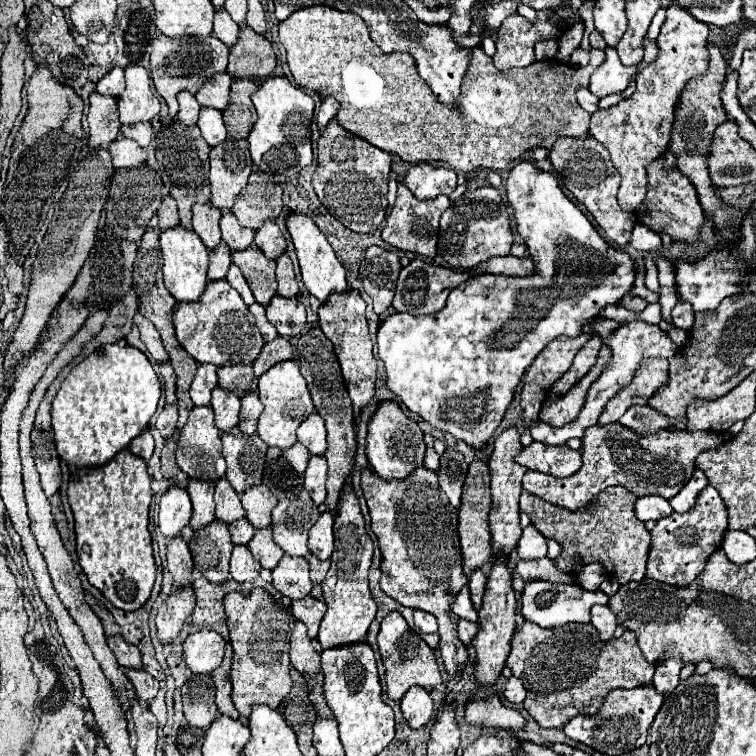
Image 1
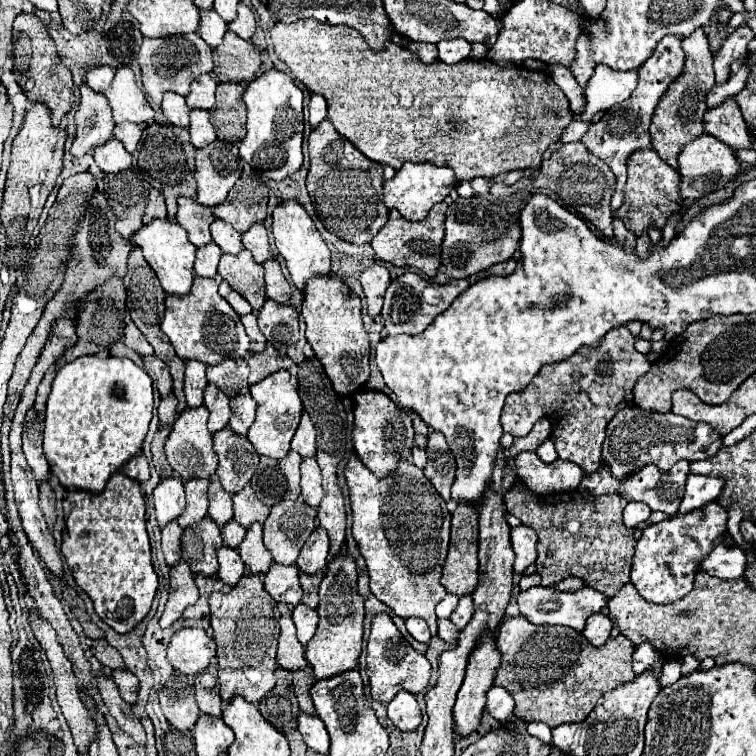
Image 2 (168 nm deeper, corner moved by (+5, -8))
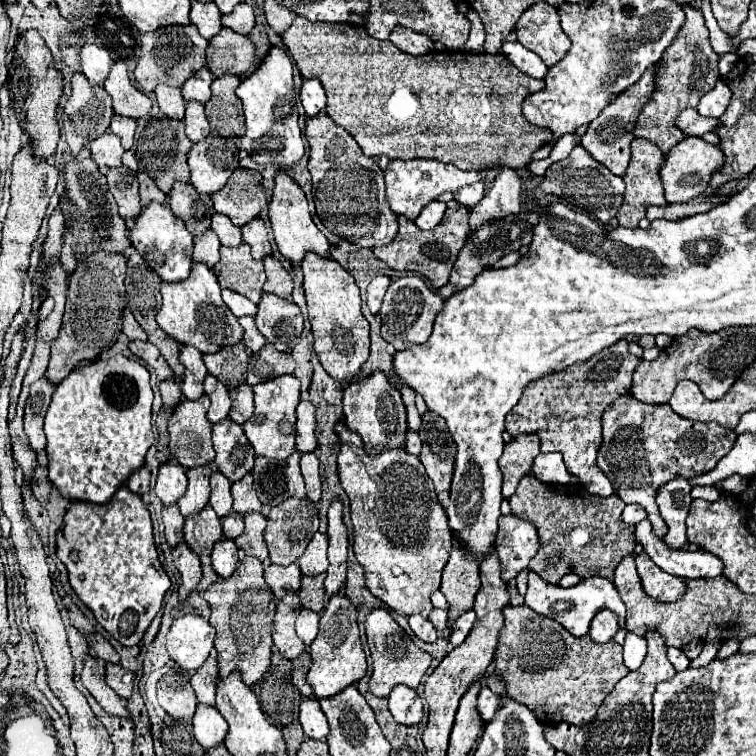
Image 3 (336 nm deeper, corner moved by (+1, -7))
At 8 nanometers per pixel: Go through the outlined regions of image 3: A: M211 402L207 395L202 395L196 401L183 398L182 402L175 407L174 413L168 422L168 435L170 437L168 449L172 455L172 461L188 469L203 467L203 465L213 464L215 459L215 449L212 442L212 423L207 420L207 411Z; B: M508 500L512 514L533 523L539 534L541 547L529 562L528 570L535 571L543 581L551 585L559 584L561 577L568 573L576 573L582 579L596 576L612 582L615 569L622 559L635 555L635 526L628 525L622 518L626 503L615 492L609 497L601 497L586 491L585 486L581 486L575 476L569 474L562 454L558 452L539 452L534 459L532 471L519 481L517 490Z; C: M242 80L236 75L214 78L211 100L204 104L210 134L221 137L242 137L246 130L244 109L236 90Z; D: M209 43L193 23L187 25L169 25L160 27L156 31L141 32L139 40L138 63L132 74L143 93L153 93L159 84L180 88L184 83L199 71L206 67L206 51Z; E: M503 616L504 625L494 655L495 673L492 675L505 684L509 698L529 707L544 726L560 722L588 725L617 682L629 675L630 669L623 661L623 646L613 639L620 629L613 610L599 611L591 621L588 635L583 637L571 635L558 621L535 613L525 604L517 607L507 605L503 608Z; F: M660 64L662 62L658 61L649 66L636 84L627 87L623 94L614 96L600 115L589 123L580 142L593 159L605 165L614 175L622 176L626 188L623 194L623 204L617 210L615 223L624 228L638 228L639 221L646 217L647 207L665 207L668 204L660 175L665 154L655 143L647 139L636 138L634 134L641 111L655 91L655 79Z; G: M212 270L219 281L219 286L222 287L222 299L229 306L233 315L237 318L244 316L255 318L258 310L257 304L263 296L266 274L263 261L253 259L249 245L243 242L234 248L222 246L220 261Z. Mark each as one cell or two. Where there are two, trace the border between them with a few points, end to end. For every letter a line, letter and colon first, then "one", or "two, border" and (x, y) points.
A: one
B: two, border (530, 474), (532, 473), (543, 482), (548, 483), (559, 483), (561, 485), (576, 483)
C: one
D: one
E: two, border (588, 633), (597, 643), (612, 639)
F: two, border (635, 137), (629, 146), (628, 165), (625, 172), (621, 175)
G: two, border (222, 288), (230, 288), (234, 292), (246, 296), (256, 304)

